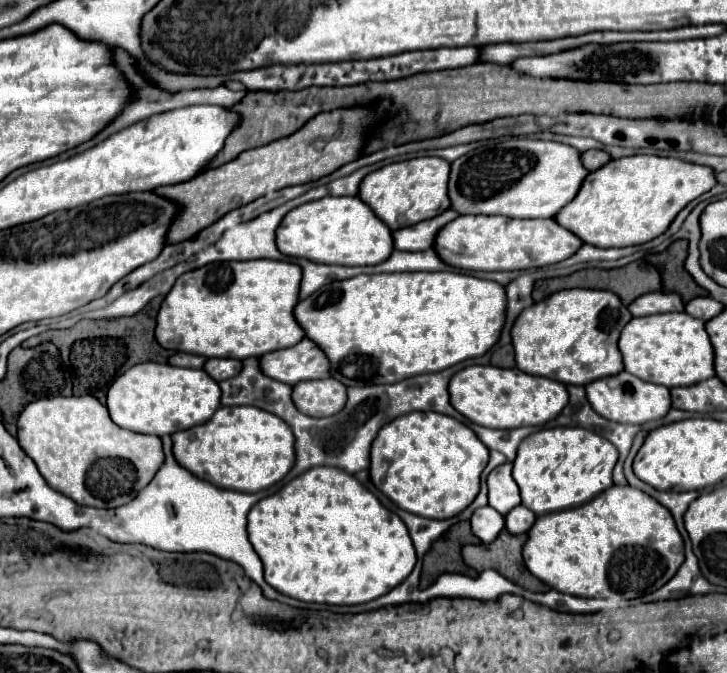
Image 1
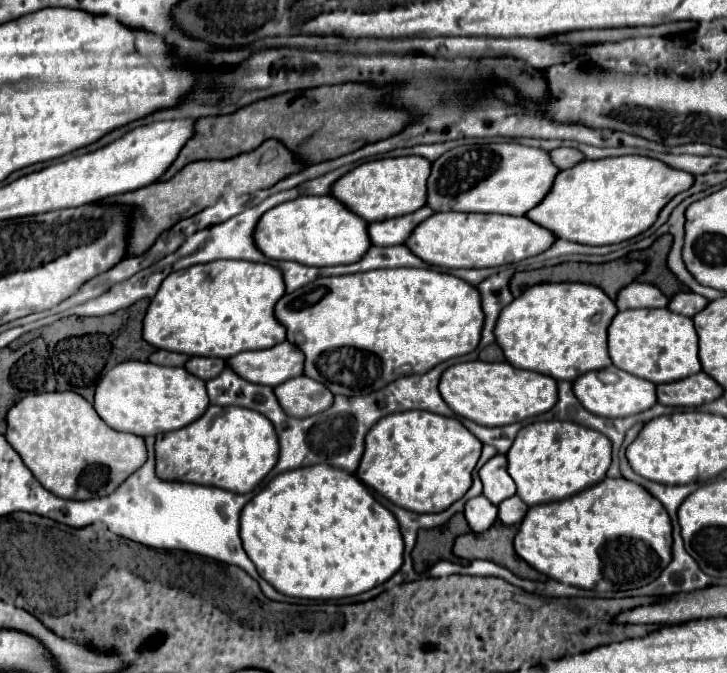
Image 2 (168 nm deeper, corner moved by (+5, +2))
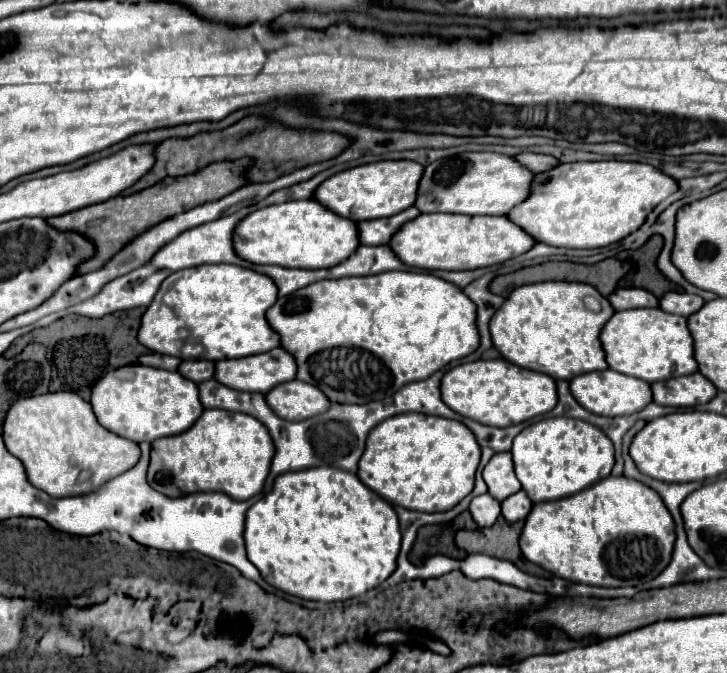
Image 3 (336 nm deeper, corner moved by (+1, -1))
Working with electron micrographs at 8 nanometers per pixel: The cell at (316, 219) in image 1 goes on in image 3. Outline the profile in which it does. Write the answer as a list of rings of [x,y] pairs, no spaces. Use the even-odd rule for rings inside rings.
[[[290,200],[266,206],[246,216],[234,232],[236,254],[252,264],[280,264],[292,268],[332,268],[350,258],[360,246],[358,224],[334,214],[318,200]]]

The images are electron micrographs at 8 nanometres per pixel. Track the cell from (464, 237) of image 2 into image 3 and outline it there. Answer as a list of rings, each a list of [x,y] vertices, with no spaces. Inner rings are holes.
[[[420,214],[404,224],[390,240],[394,254],[408,266],[424,270],[476,270],[502,264],[528,252],[536,240],[508,216],[464,216],[464,214]]]

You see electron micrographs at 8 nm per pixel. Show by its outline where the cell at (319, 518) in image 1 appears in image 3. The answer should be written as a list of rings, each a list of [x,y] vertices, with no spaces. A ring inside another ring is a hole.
[[[332,466],[280,474],[272,492],[248,508],[244,528],[248,560],[260,570],[262,578],[290,596],[318,602],[356,598],[380,586],[396,570],[400,538],[400,524],[392,504],[366,488],[356,474]]]

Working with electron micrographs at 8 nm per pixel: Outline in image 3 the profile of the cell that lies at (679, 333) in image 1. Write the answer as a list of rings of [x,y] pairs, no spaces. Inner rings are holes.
[[[638,308],[614,312],[600,334],[606,362],[612,370],[654,382],[670,376],[684,376],[698,370],[694,358],[694,340],[684,316],[668,314],[661,308]]]

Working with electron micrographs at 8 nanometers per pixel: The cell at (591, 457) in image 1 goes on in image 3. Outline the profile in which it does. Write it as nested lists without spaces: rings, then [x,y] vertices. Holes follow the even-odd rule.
[[[558,416],[526,426],[514,440],[512,456],[522,490],[538,504],[568,498],[610,476],[614,466],[614,444],[592,424]]]

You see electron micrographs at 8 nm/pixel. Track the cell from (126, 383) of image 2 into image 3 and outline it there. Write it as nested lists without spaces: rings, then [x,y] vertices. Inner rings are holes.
[[[130,364],[108,372],[92,390],[90,404],[98,422],[132,442],[152,442],[188,430],[204,412],[198,386],[178,372]]]

